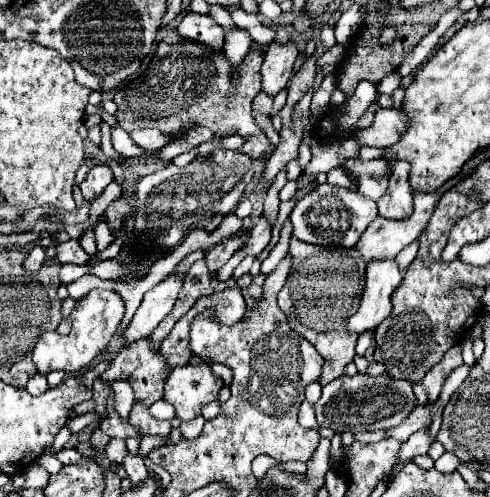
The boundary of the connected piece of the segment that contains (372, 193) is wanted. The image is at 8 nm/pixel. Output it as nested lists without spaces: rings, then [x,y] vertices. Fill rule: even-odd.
[[[355,155],[347,159],[343,167],[357,177],[359,193],[363,197],[379,201],[385,195],[385,189],[389,183],[389,161],[385,157],[361,161],[361,157]]]

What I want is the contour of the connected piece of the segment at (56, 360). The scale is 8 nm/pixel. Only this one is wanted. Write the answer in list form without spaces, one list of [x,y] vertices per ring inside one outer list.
[[[90,291],[83,299],[75,303],[75,309],[71,313],[73,329],[69,335],[51,335],[43,333],[33,349],[33,361],[41,373],[51,373],[55,369],[63,369],[67,373],[79,373],[83,367],[87,367],[111,341],[119,321],[123,319],[125,305],[123,299],[113,291]]]

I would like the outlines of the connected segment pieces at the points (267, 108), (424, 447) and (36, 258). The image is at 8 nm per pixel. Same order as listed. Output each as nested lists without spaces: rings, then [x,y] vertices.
[[[265,91],[257,93],[257,97],[253,99],[253,113],[271,117],[271,109],[273,109],[273,97],[269,97]]]
[[[421,429],[417,433],[413,433],[403,445],[401,445],[401,451],[399,451],[399,463],[405,463],[405,461],[411,461],[415,455],[425,455],[431,447],[431,441],[429,441],[429,435],[427,435],[427,429]]]
[[[37,245],[37,247],[33,247],[29,251],[29,255],[27,255],[27,259],[25,259],[23,265],[29,269],[30,273],[37,273],[42,265],[43,259],[45,259],[45,249],[41,245]]]

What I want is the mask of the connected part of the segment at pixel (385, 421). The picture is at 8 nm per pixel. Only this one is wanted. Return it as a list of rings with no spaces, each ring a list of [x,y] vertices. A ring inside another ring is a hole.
[[[357,373],[355,377],[341,375],[337,381],[331,381],[329,385],[323,387],[321,399],[315,403],[317,423],[337,433],[345,431],[365,433],[377,429],[391,429],[401,421],[405,421],[405,417],[411,413],[413,407],[417,407],[413,383],[387,375],[371,377],[363,373]]]

